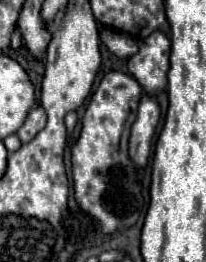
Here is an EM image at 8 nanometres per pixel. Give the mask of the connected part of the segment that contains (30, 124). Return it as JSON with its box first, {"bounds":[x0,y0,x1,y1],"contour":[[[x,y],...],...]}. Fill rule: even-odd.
{"bounds":[17,106,47,144],"contour":[[[37,106],[37,108],[33,108],[31,112],[29,112],[29,116],[27,116],[27,120],[23,122],[23,126],[17,130],[17,136],[19,136],[19,140],[25,144],[25,142],[29,142],[39,130],[43,130],[45,128],[45,122],[47,122],[47,114],[45,114],[45,110],[41,108],[41,106]]]}

